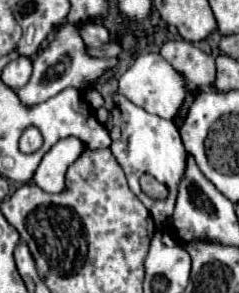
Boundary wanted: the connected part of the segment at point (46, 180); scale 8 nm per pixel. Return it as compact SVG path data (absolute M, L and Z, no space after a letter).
M66 137L64 141L58 141L42 157L32 181L46 193L60 193L66 187L64 175L68 165L72 165L82 151L84 151L84 143L76 137Z

